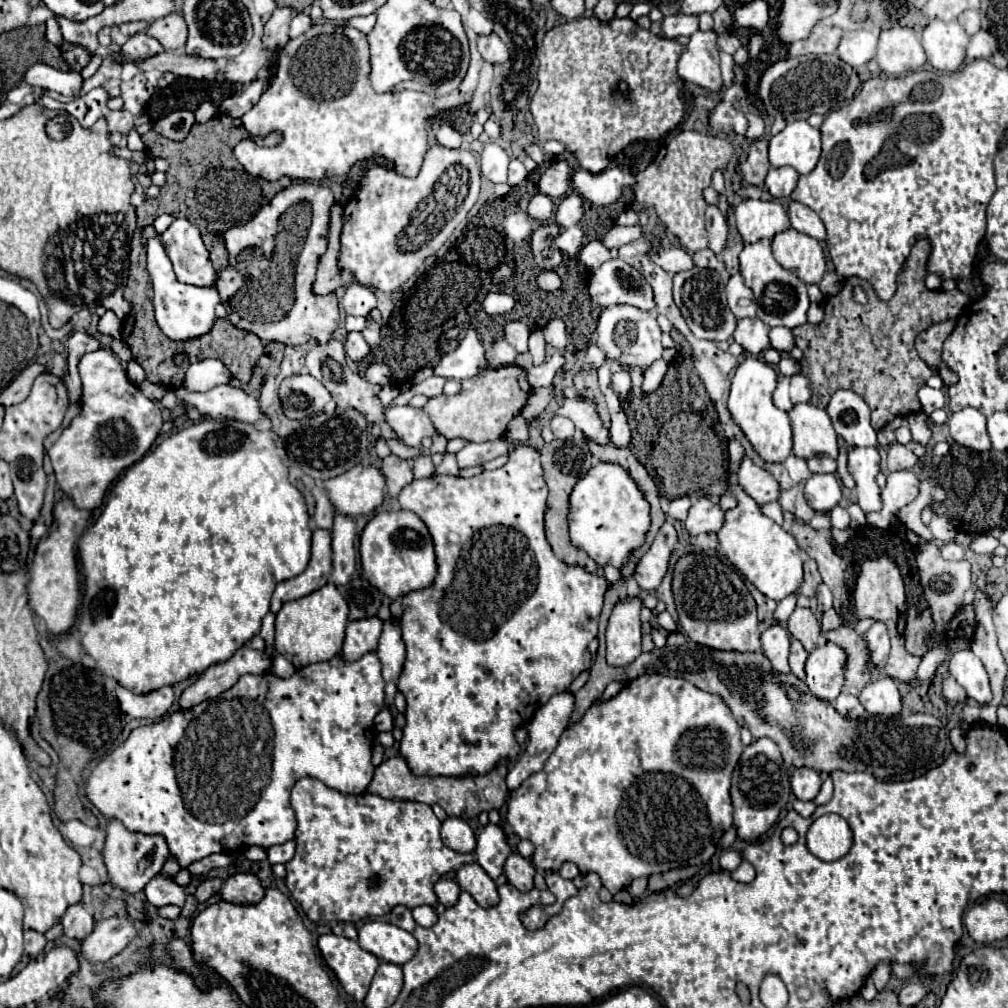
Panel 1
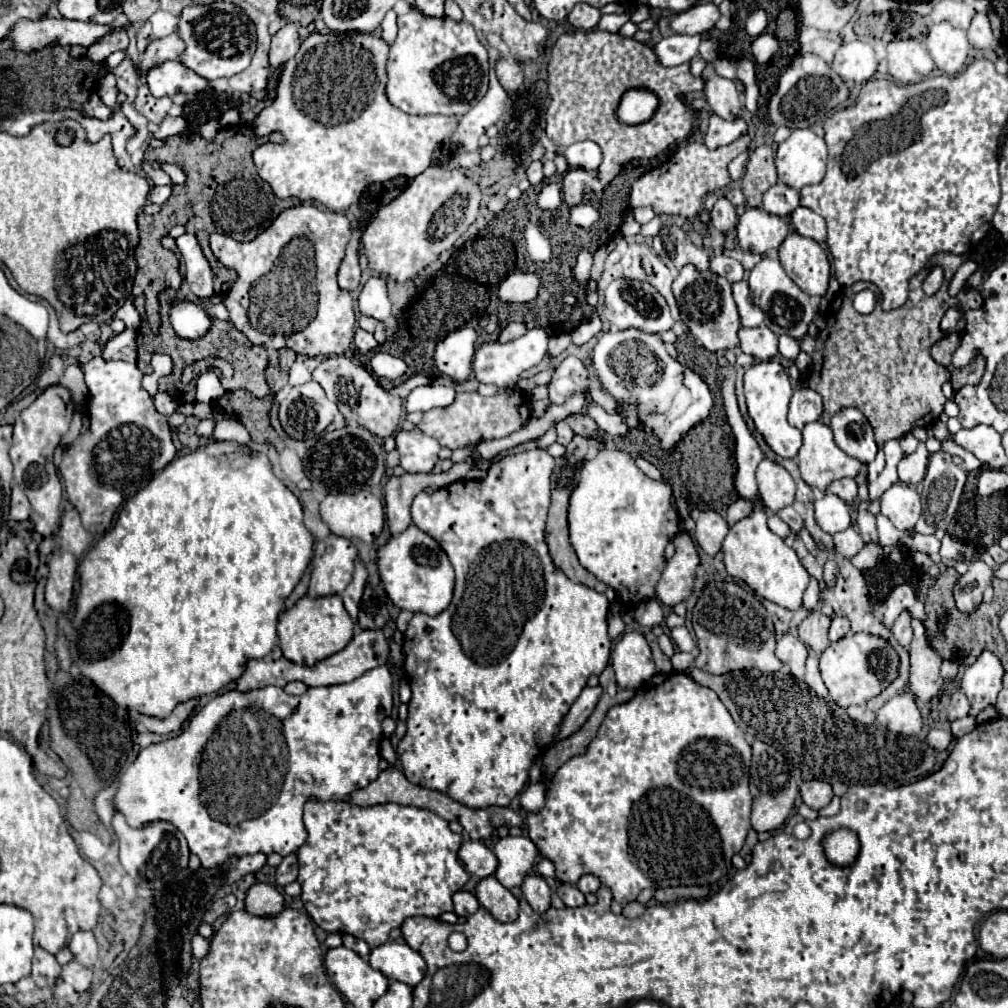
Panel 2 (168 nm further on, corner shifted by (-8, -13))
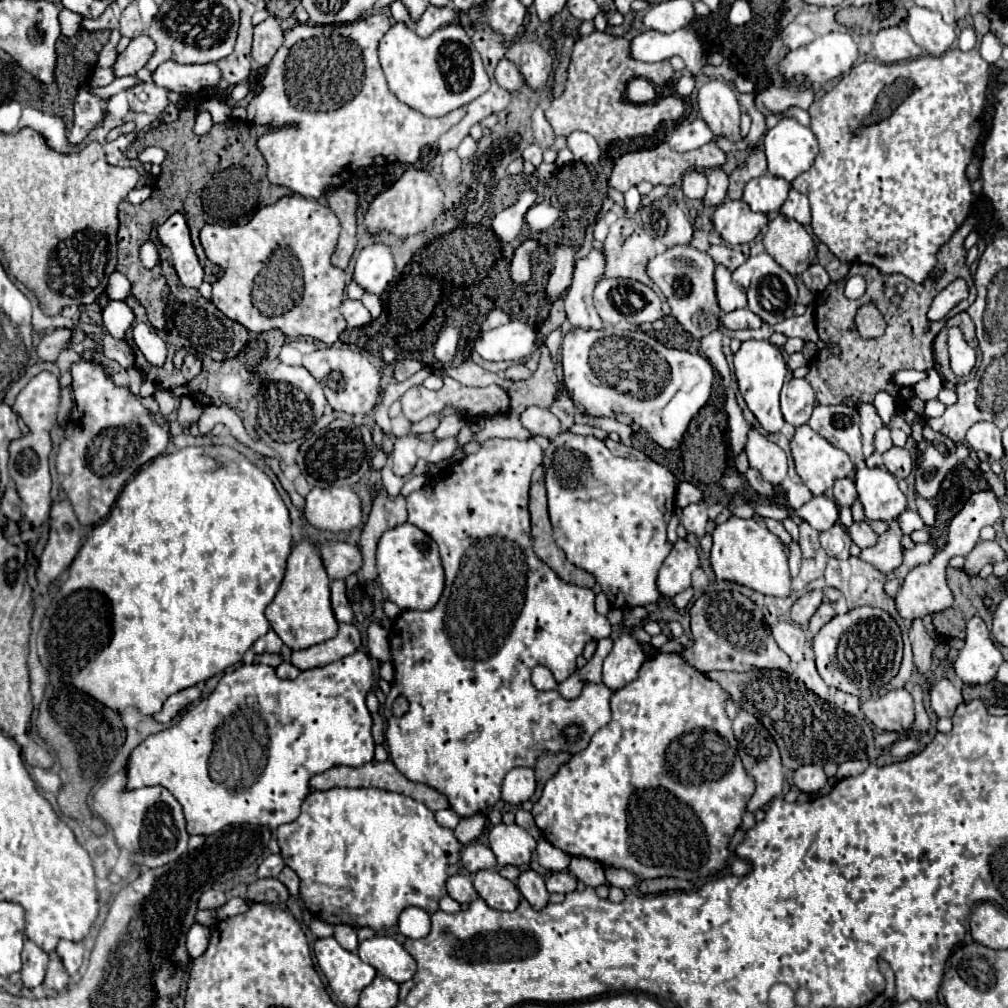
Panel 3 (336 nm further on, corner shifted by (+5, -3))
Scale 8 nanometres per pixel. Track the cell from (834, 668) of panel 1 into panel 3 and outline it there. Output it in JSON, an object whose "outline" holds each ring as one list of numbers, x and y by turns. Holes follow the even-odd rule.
{"outline":[[862,606,844,616,834,616,812,640,812,650,818,674,828,686,858,698,870,698,896,676,902,660,902,636,888,612]]}

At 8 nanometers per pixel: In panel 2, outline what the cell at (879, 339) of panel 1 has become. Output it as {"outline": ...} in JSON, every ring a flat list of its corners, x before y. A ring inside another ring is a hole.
{"outline":[[939,252,931,266,943,266,945,282,937,294,927,296,921,290,925,272,909,280,909,298,899,310,885,312,881,308,879,288,873,282,855,282,853,286,843,288,829,310,825,312,827,326,815,336,805,336,801,340,801,350,813,358,813,368,809,372,809,386,823,396,823,422,829,424,833,414,855,406,871,422,875,430,875,440,883,446,887,440,901,438,917,426,931,426,947,398,941,392,941,386,949,382,949,372,931,358,931,346,939,342,945,334,939,330,939,322,947,308,963,304,965,310,979,308,983,296,975,288,963,288,957,296,949,296,949,280,953,280,957,268,969,256,955,256,949,252],[859,290,873,290,877,294,877,306,871,314,859,314,853,308,853,296]]}

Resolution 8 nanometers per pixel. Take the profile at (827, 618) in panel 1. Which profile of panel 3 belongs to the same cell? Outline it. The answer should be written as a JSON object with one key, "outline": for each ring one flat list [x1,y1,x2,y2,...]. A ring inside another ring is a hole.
{"outline":[[824,600,822,604,820,604,820,608,816,610,816,614,810,618,810,624,808,624,808,632,810,634,816,634,824,624,828,624,832,618,836,616,836,610,834,610,834,606,832,606,832,602,828,602,828,600]]}

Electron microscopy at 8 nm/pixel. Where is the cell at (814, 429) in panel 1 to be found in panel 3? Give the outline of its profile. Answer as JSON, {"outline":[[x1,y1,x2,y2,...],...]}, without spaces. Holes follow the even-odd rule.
{"outline":[[802,424,796,428,794,438,790,440,792,448,792,458,796,466,796,474,802,478,802,482,810,488,812,494,824,494,828,488,832,488,832,482,842,476,850,476,854,470,854,464,850,462,848,454,834,448,828,440,824,440,818,432,814,432,808,424]]}

